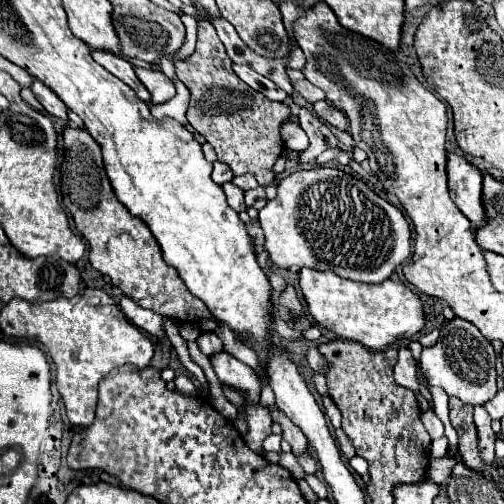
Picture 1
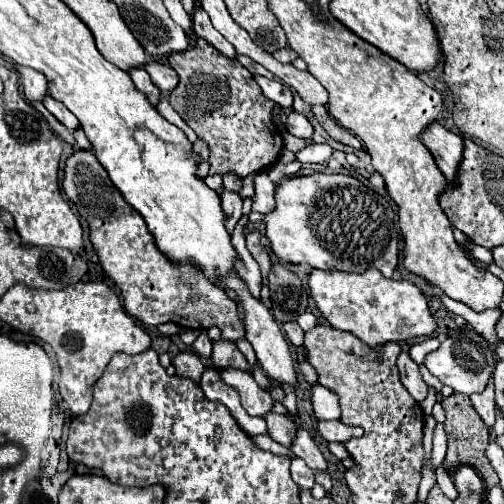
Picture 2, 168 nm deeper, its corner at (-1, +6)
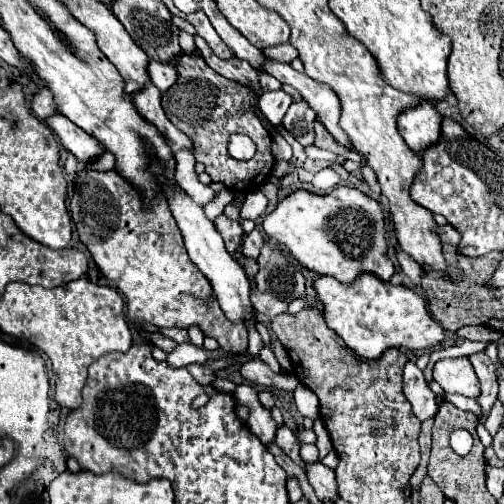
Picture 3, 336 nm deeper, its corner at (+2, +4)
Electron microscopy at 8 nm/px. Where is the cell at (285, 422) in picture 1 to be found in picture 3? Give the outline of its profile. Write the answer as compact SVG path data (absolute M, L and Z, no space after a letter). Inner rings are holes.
M316 461L316 463L304 463L304 471L306 471L306 477L308 477L310 485L314 487L318 499L322 499L322 501L336 499L338 487L336 487L336 475L332 469L328 469L320 461Z

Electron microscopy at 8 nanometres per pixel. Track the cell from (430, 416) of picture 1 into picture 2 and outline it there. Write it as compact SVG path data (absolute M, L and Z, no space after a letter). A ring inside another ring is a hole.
M439 423L435 427L435 433L433 433L433 455L431 455L431 467L437 469L441 465L441 461L445 459L445 451L447 451L447 441L445 441L445 429L443 425Z

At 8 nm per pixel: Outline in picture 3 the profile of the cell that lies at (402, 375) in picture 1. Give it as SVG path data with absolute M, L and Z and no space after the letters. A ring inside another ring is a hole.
M408 361L404 367L404 395L410 401L412 411L420 421L436 415L438 411L436 395L428 387L422 371L416 367L414 361Z

